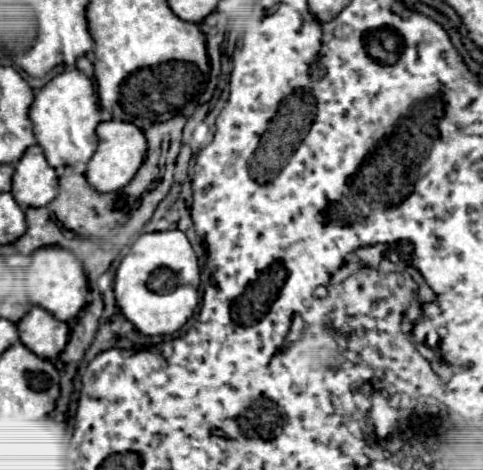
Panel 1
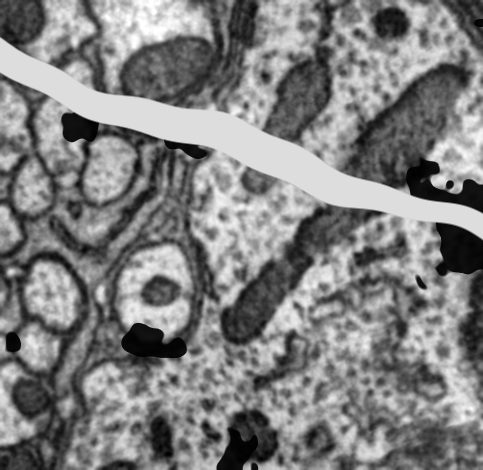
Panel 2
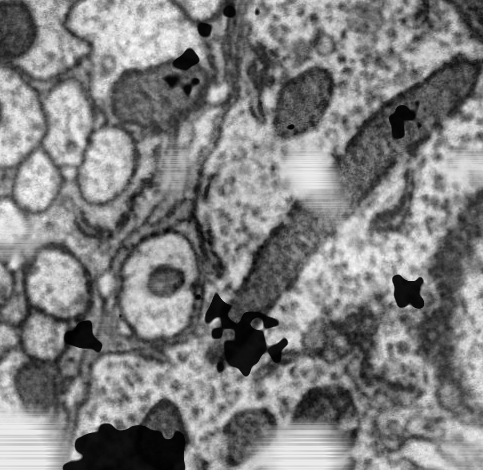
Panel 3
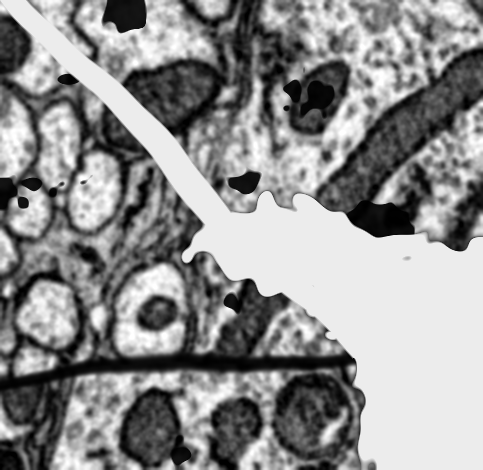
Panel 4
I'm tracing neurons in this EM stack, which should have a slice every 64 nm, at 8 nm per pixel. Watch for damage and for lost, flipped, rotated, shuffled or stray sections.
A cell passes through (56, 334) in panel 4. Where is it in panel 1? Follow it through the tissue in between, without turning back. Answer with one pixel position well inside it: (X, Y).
(56, 280)

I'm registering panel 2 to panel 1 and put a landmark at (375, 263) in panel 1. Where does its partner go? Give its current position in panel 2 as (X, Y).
(370, 277)

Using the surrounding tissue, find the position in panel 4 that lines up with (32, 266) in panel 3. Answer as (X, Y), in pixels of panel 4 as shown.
(24, 295)

